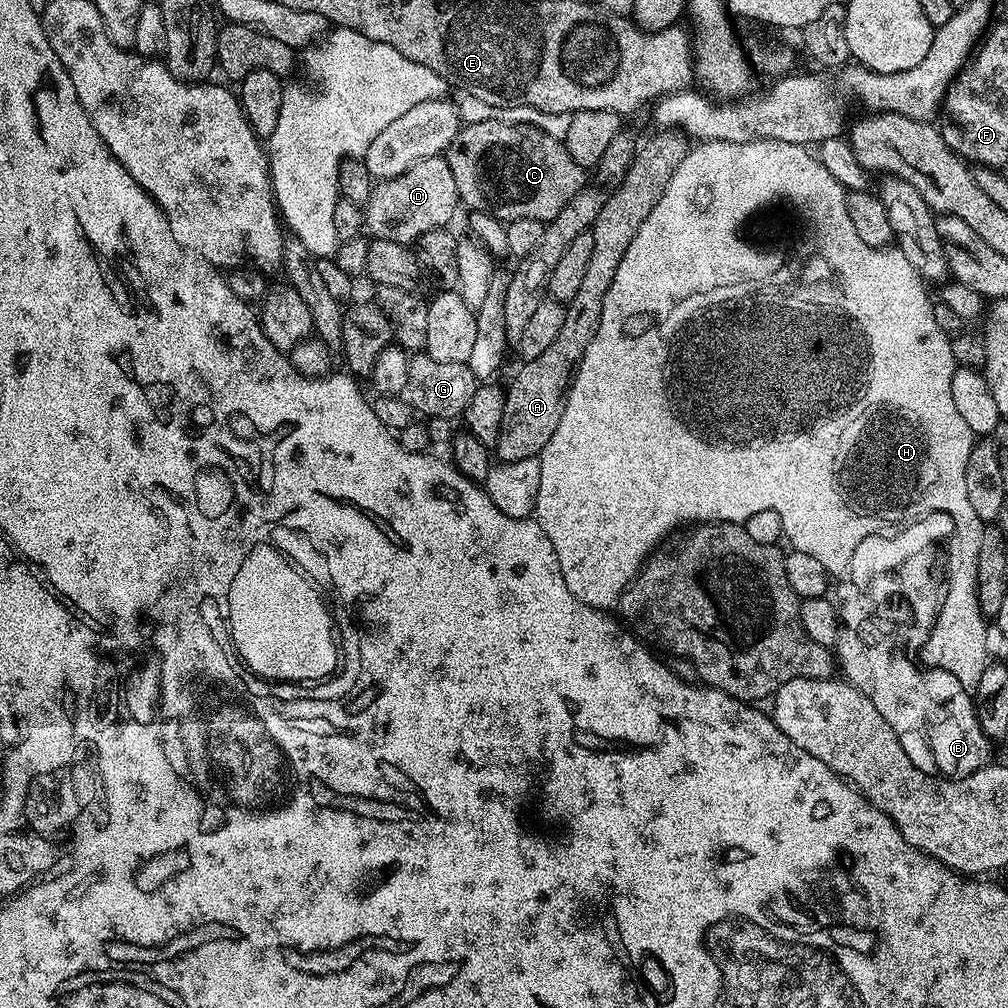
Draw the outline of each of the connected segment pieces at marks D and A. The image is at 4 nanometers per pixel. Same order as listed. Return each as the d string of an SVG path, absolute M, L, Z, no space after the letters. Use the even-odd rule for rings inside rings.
M443 155L431 156L410 166L398 178L379 181L373 187L366 207L367 231L378 240L411 245L430 230L448 228L458 209L459 198L447 159Z
M660 134L657 140L650 141L641 152L639 149L633 155L632 164L620 179L619 185L611 189L612 196L610 192L598 218L592 223L590 231L594 238L594 254L590 254L590 263L586 265L586 275L582 278L578 294L574 294L574 298L567 301L558 338L554 338L550 350L546 350L538 358L521 363L516 381L507 385L500 433L494 445L497 461L509 464L539 457L546 442L550 442L550 434L558 430L558 422L562 422L564 401L568 398L568 386L580 360L586 354L586 346L590 346L598 330L606 290L610 290L614 274L630 242L634 242L642 222L646 222L646 214L650 214L650 210L658 206L658 198L662 198L678 162L682 162L689 147L689 141L679 135Z

